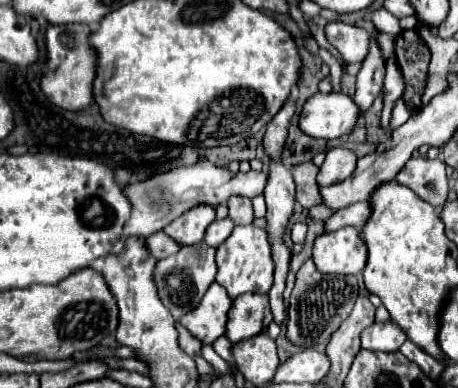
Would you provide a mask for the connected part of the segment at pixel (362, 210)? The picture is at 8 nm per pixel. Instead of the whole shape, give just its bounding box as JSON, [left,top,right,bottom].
[324,202,370,232]

